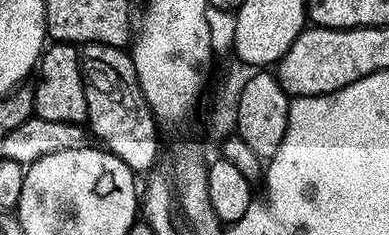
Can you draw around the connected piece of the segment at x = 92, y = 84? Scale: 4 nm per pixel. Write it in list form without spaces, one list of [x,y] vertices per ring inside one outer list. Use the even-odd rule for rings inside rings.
[[[86,44],[79,49],[80,63],[84,69],[84,89],[86,90],[86,106],[88,107],[87,127],[97,136],[99,143],[107,151],[112,152],[126,166],[130,166],[137,174],[147,174],[157,167],[156,155],[160,152],[160,136],[156,133],[158,121],[153,116],[146,98],[142,94],[142,86],[138,82],[138,74],[134,70],[131,55],[124,48],[115,48],[109,44]]]

